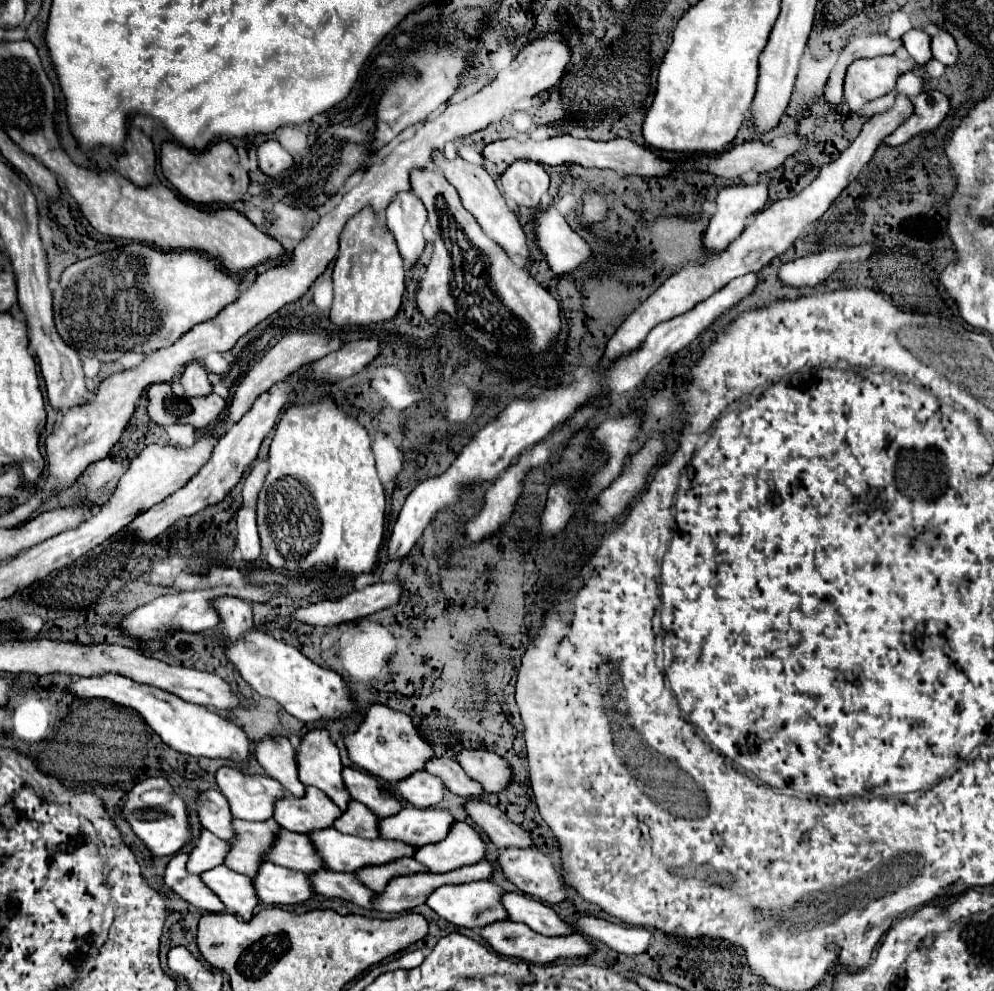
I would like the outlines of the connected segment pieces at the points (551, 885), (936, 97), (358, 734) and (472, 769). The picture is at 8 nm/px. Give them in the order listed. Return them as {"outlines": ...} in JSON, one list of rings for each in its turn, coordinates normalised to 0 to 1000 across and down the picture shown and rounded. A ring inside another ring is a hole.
{"outlines":[[[[502,857],[500,871],[506,883],[528,903],[550,911],[568,907],[568,893],[556,871],[540,857]]],[[[927,92],[916,98],[916,102],[921,106],[921,114],[890,140],[892,146],[902,148],[929,132],[941,130],[953,118],[957,108],[955,100],[947,92]]],[[[373,709],[367,715],[365,728],[359,732],[357,738],[345,742],[347,754],[351,758],[351,766],[367,776],[369,780],[383,784],[387,788],[403,788],[418,778],[424,778],[428,768],[436,764],[436,756],[430,748],[426,748],[413,728],[413,724],[405,717],[393,715],[385,709]]],[[[466,756],[464,760],[458,762],[470,784],[476,788],[482,788],[482,792],[490,800],[502,800],[504,796],[510,794],[514,786],[514,778],[508,766],[494,758],[484,758],[484,756]]]]}

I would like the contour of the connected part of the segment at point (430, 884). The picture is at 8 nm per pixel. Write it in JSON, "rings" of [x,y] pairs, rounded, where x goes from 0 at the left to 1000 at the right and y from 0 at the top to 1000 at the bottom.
{"rings":[[[482,869],[478,873],[470,873],[466,877],[456,877],[454,881],[413,881],[413,883],[401,883],[397,887],[393,887],[389,891],[389,895],[383,901],[375,903],[375,915],[379,919],[387,919],[387,921],[407,921],[424,911],[428,911],[430,903],[444,895],[444,893],[462,893],[462,891],[470,891],[470,889],[482,889],[482,887],[492,887],[494,885],[494,871],[492,869]]]}

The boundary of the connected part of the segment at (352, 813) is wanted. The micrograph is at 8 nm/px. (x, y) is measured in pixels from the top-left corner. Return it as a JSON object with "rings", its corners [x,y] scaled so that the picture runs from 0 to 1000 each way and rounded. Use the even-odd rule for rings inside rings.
{"rings":[[[351,808],[349,816],[337,826],[335,835],[341,841],[347,843],[357,843],[363,847],[379,847],[379,822],[365,814],[361,808]]]}

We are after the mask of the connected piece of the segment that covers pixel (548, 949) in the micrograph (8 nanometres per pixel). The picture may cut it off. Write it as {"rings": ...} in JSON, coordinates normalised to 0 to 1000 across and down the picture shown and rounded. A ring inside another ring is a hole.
{"rings":[[[498,929],[498,933],[488,933],[486,937],[482,937],[482,941],[486,950],[490,950],[502,964],[518,966],[518,968],[526,968],[534,972],[554,972],[554,970],[570,968],[570,966],[591,966],[597,960],[595,952],[591,952],[589,946],[582,941],[574,941],[566,946],[550,946],[536,939],[528,931],[516,931],[516,929]]]}

